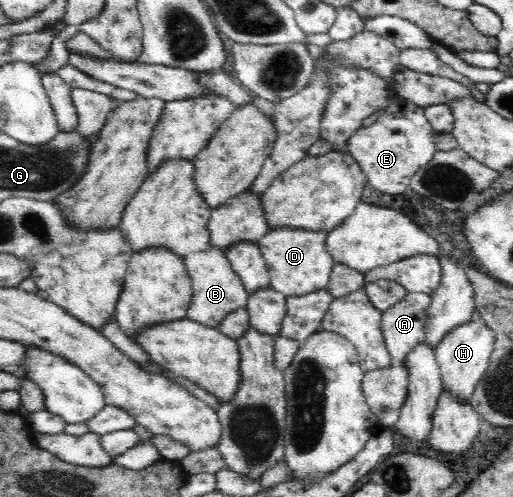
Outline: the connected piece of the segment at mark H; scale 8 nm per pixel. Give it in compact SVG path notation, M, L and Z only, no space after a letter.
M474 312L472 320L456 325L456 328L448 332L435 348L436 361L443 377L443 389L470 404L469 398L474 394L476 384L479 384L488 370L495 343L494 331L486 325L478 312Z

